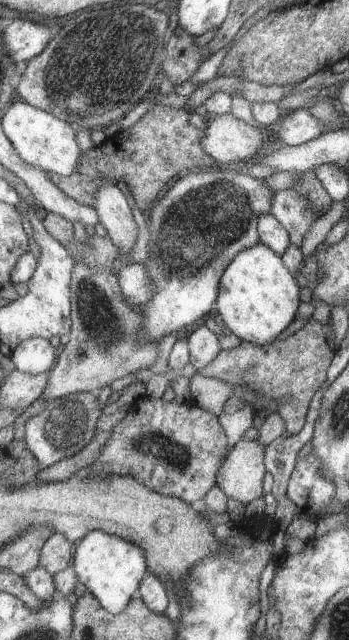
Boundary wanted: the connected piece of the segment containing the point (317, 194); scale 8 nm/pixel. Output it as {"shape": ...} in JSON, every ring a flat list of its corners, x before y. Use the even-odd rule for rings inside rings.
{"shape":[[315,170,299,172,297,174,297,182,289,190,293,190,297,196,303,196,313,206,317,218,325,216,329,206,331,206,331,202,333,202,329,192,323,188,323,182,317,178]]}

